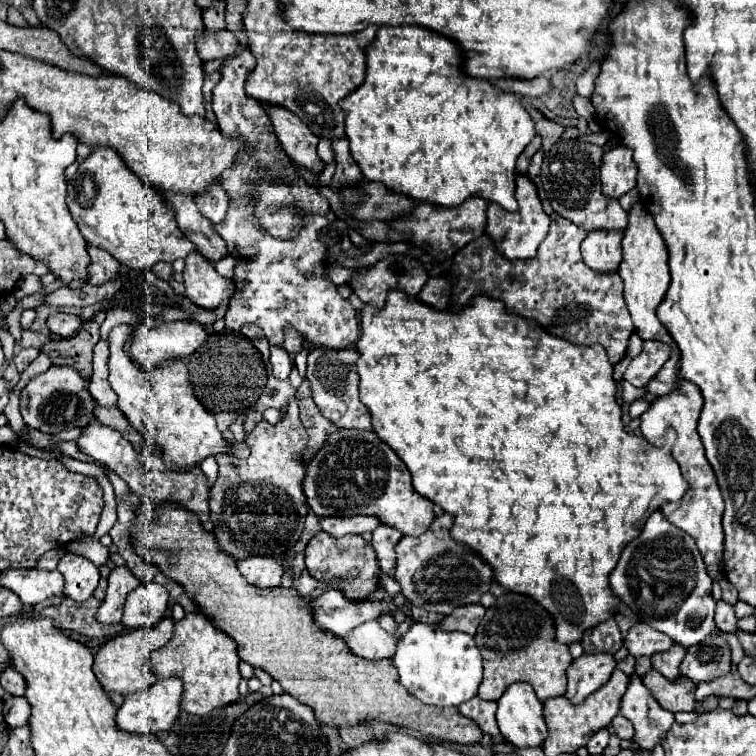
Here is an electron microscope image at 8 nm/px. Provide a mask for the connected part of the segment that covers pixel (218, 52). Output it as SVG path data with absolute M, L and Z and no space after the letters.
M204 30L196 36L196 52L204 62L226 58L238 52L238 38L230 30L218 30L216 34Z

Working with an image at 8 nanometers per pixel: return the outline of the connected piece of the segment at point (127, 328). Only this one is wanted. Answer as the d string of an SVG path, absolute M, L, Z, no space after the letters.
M120 324L112 328L110 346L110 386L118 394L118 408L130 420L130 424L148 440L156 442L164 450L164 462L168 468L188 468L200 464L206 456L232 454L228 442L224 442L216 420L196 400L186 364L182 360L164 362L154 370L144 370L128 354L132 340L132 324Z

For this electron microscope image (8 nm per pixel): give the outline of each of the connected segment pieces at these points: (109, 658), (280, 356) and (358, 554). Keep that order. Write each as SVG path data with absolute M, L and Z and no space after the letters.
M162 618L156 626L130 630L130 632L124 632L120 636L108 640L106 644L102 644L96 654L96 660L94 660L94 672L96 672L98 680L102 682L102 686L110 694L120 692L124 696L130 696L130 694L142 692L150 684L154 684L156 674L152 674L152 668L150 668L150 656L156 648L162 648L172 638L172 630L174 630L174 620Z
M270 346L270 364L272 364L272 372L276 378L280 380L288 378L292 370L292 360L282 346Z
M318 532L306 546L306 568L316 580L334 582L334 578L344 578L336 580L338 588L344 592L344 596L352 600L364 600L378 582L378 560L374 548L362 536L332 538L330 534Z

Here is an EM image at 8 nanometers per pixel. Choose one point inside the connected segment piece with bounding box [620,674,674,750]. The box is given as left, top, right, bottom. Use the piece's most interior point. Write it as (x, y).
(651, 721)

